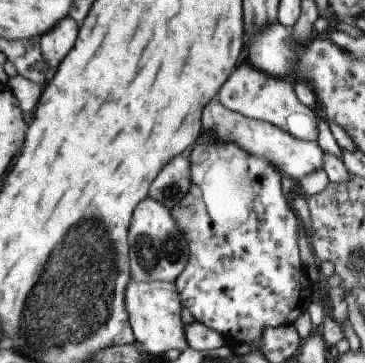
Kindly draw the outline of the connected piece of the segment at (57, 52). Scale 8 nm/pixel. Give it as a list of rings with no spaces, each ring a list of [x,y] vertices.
[[[66,16],[56,21],[51,29],[39,36],[38,46],[47,68],[56,66],[64,58],[64,54],[72,48],[76,38],[76,28],[78,28],[76,21]]]

